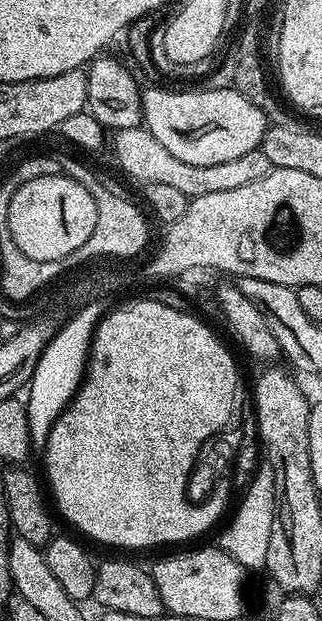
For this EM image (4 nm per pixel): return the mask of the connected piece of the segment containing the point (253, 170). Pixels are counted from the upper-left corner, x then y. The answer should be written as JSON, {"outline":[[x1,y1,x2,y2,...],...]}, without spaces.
{"outline":[[139,125,132,129,114,131,114,155,126,175,139,179,142,185,159,183,172,185,186,195,187,200,204,197,207,193,228,193,228,189,240,189,244,185,252,185,252,181,260,181,272,168,268,156,261,149,243,153,233,161,220,161,220,165,188,165,188,161,180,161,180,157,172,157,156,137]]}

